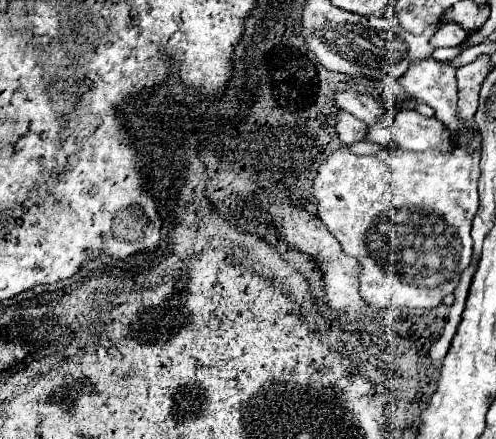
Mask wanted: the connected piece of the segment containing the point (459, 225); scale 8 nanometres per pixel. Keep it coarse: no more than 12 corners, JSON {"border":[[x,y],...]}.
{"border":[[339,149],[319,215],[361,297],[437,307],[471,263],[479,151]]}

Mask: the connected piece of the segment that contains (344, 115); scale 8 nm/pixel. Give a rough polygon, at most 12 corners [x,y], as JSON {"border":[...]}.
{"border":[[347,111],[337,117],[337,133],[345,147],[365,139],[367,125]]}

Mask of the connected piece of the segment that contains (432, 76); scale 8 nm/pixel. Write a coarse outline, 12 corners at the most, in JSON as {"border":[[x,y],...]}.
{"border":[[417,61],[399,85],[431,105],[449,129],[457,113],[457,67]]}

